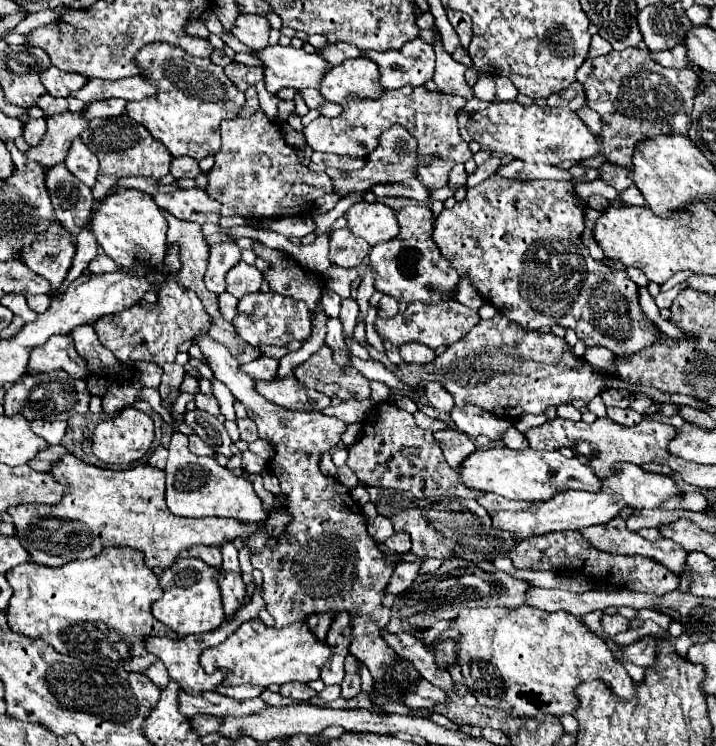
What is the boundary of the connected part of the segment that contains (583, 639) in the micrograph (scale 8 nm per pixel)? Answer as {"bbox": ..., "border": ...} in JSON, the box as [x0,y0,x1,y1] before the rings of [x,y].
{"bbox":[454,605,636,717],"border":[[[522,605],[518,609],[494,607],[494,609],[466,609],[454,621],[454,629],[462,633],[460,639],[460,669],[466,679],[468,691],[476,695],[478,703],[484,707],[494,707],[504,715],[518,717],[538,717],[552,715],[560,717],[564,713],[574,715],[578,707],[576,687],[588,679],[604,681],[620,701],[636,701],[636,685],[626,669],[614,659],[606,641],[586,629],[578,617],[556,611],[540,611],[536,607]]]}

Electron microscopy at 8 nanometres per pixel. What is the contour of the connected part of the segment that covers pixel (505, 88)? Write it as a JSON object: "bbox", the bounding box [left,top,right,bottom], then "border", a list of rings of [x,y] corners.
{"bbox":[496,77,518,101],"border":[[[496,77],[496,97],[500,101],[514,101],[516,95],[518,95],[518,91],[512,85],[512,81],[508,81],[506,77]]]}

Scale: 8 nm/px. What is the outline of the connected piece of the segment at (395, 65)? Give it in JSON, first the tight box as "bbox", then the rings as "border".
{"bbox":[362,39,434,89],"border":[[[414,39],[398,51],[382,51],[382,53],[368,51],[368,53],[362,53],[362,57],[368,57],[368,59],[378,63],[380,81],[386,89],[400,89],[400,87],[406,87],[406,85],[420,87],[434,77],[434,47],[424,43],[422,39]]]}

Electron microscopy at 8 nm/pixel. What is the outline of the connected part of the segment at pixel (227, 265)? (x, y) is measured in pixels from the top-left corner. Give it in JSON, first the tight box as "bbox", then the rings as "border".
{"bbox":[204,237,242,295],"border":[[[228,237],[224,243],[212,245],[210,257],[208,257],[208,269],[204,275],[206,287],[216,295],[224,293],[226,291],[224,277],[238,261],[242,261],[242,249],[236,245],[234,237]]]}

